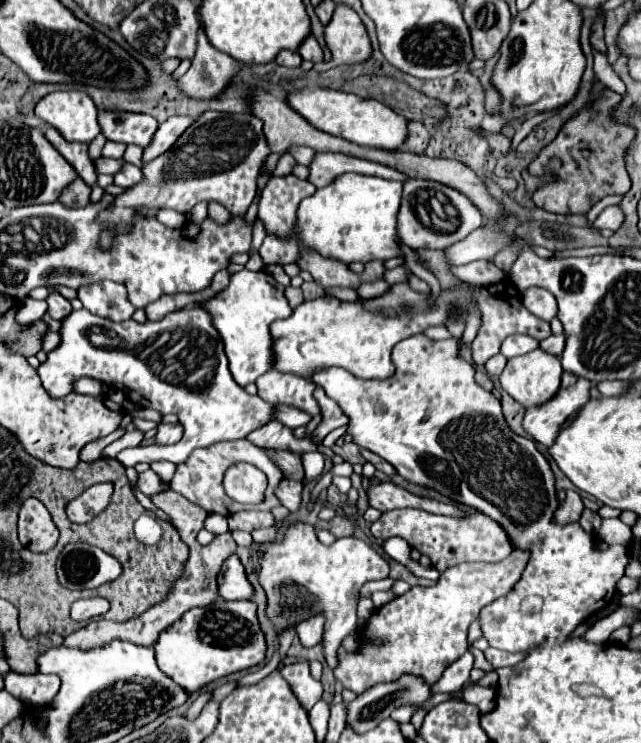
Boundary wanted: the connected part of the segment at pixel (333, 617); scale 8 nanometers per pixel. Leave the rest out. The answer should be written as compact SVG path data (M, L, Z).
M290 522L284 528L282 540L268 544L260 552L256 576L268 598L266 616L276 628L278 636L284 628L298 626L314 614L324 616L324 658L330 670L334 670L338 664L340 642L356 630L360 588L368 580L388 578L388 562L366 542L354 536L338 538L332 546L324 546L316 540L310 524Z

